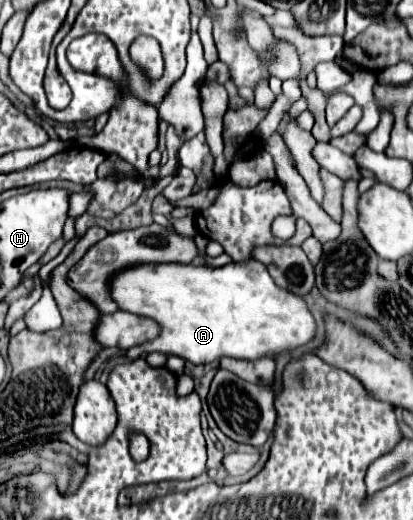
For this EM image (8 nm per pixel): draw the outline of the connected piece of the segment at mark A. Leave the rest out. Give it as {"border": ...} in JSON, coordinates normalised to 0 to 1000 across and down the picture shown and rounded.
{"border":[[[603,498],[603,502],[588,502],[588,506],[554,506],[554,510],[540,510],[540,513],[511,513],[511,510],[438,510],[438,506],[337,506],[337,510],[317,510],[317,513],[303,513],[303,521],[288,521],[274,529],[274,537],[264,537],[264,567],[269,575],[288,587],[288,594],[298,598],[312,598],[322,606],[337,606],[337,610],[361,610],[370,613],[390,637],[375,652],[361,652],[332,667],[317,667],[308,675],[308,687],[312,690],[332,690],[341,683],[361,683],[361,679],[400,679],[400,683],[433,683],[438,690],[448,694],[462,694],[472,702],[487,702],[487,698],[511,698],[521,690],[535,690],[535,687],[564,687],[564,690],[627,690],[627,687],[661,687],[666,679],[680,679],[680,675],[700,675],[700,671],[714,671],[714,667],[729,667],[738,660],[748,660],[763,644],[763,613],[758,606],[748,602],[738,579],[724,571],[724,567],[705,567],[700,560],[685,560],[680,552],[671,552],[646,521],[646,513],[637,513],[637,506],[617,502],[617,498]]]}

